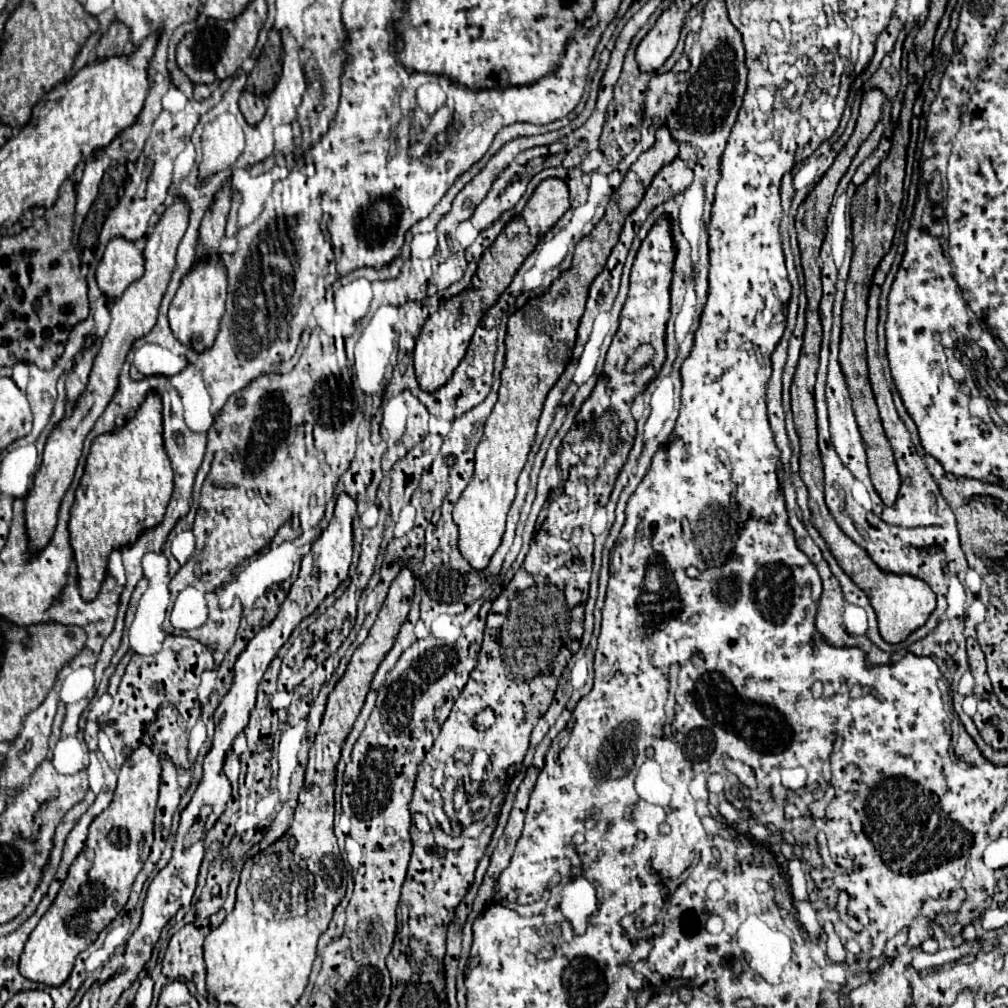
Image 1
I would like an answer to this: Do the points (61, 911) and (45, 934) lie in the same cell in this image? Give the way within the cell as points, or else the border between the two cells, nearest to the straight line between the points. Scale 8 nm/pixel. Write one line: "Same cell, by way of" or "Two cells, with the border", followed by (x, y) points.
Same cell, by way of (52, 921)

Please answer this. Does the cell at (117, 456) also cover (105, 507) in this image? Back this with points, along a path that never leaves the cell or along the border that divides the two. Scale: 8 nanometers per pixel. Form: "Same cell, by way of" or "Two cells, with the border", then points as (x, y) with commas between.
Same cell, by way of (107, 482)

